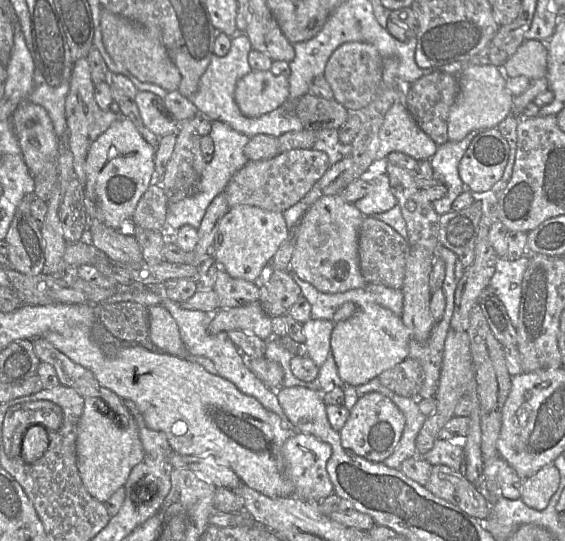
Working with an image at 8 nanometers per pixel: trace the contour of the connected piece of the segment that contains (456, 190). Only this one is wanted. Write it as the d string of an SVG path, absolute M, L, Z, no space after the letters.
M471 132L459 142L449 140L439 145L434 156L429 159L433 178L440 180L447 188L445 197L432 202L439 215L450 212L453 201L466 188L459 176L458 165L476 133L478 132Z

